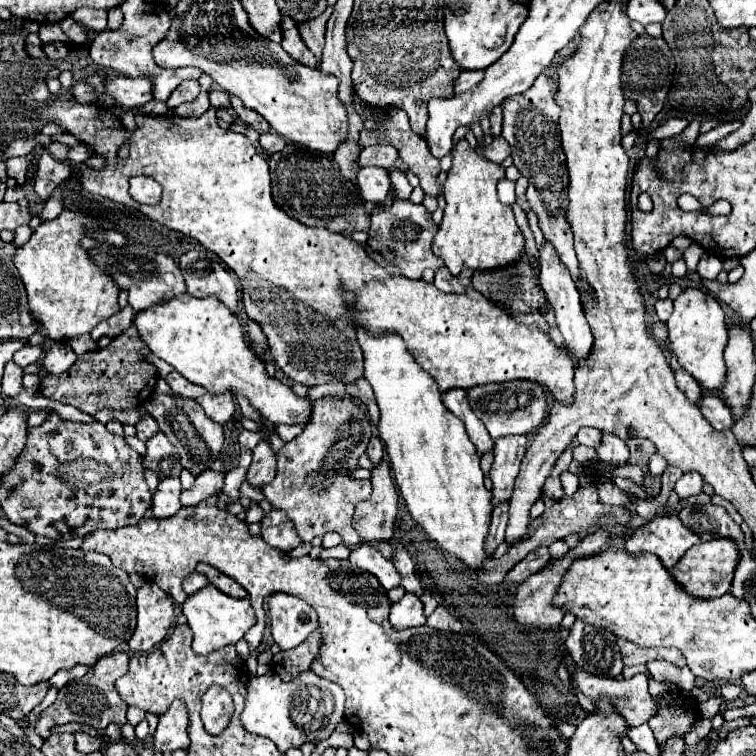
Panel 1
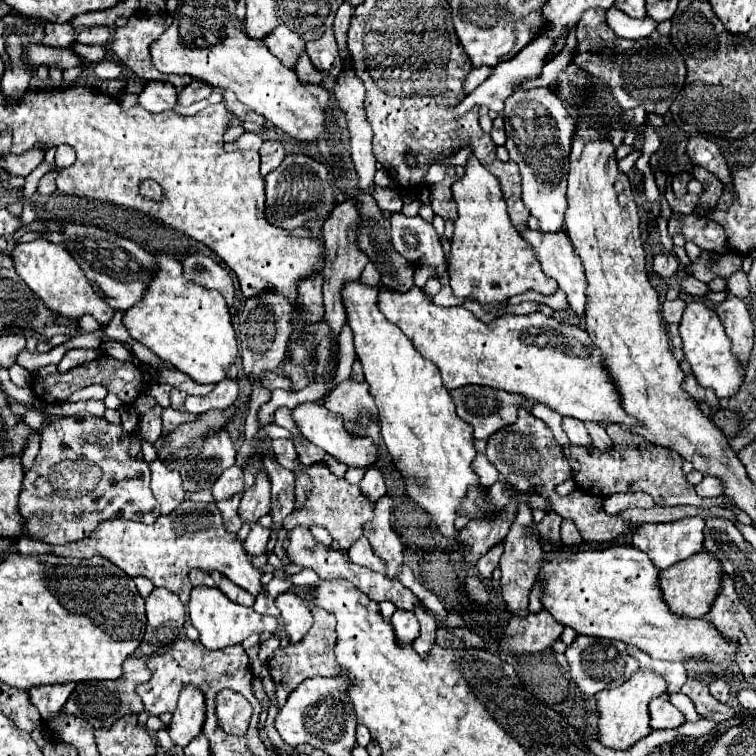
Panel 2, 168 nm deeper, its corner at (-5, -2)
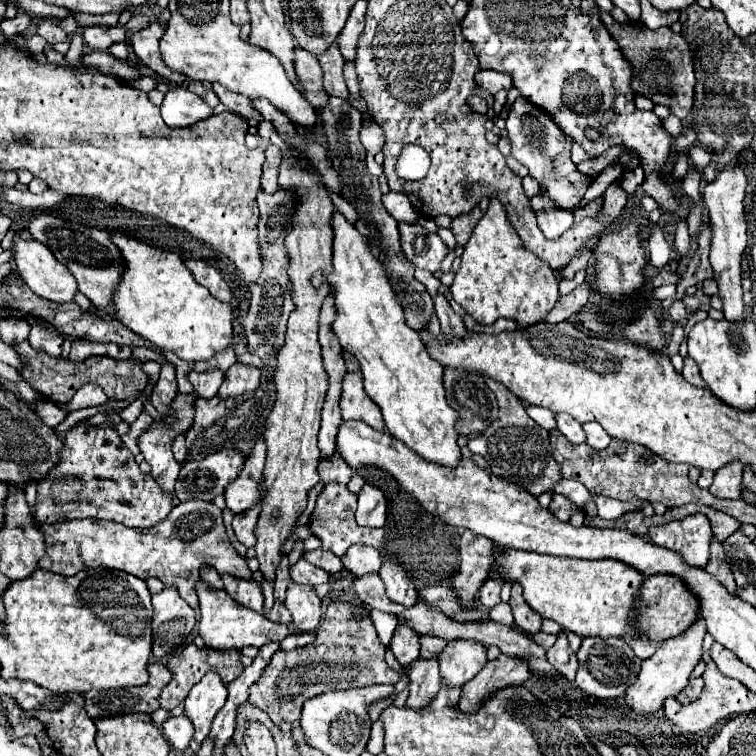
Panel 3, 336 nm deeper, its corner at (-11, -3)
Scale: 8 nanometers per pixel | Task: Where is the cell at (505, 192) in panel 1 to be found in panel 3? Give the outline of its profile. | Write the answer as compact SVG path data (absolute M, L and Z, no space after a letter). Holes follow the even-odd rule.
M535 195L531 197L531 207L537 213L539 219L539 229L547 239L557 239L561 237L571 225L573 225L573 215L565 209L557 209L547 197Z

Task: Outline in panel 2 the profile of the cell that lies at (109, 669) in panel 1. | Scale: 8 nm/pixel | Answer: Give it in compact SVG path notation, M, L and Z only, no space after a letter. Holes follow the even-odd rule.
M129 658L129 662L125 662L125 674L119 680L105 680L105 682L79 682L75 686L75 692L69 696L67 704L63 706L65 712L75 714L77 718L85 718L93 728L105 728L105 726L113 726L113 722L117 722L119 718L123 718L125 714L133 712L141 712L141 698L137 696L135 688L143 682L147 682L151 678L151 672L145 664L143 658Z

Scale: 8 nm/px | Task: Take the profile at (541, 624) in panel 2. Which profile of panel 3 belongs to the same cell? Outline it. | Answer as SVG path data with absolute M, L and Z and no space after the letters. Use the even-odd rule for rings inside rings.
M499 655L497 659L489 661L479 671L479 675L475 675L475 679L465 683L461 701L459 701L459 709L465 713L477 711L479 703L485 697L489 697L493 691L497 691L499 687L507 687L507 685L521 685L527 681L529 673L531 671L525 659Z

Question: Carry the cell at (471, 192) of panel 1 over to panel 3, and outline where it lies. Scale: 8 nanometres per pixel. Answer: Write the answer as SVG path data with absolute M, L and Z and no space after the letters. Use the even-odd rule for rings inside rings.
M497 197L489 199L485 215L475 225L465 251L461 255L461 267L455 273L451 285L453 299L483 325L495 323L499 317L517 319L519 325L533 325L559 301L559 281L553 277L551 267L537 255L527 251L507 219L507 211Z

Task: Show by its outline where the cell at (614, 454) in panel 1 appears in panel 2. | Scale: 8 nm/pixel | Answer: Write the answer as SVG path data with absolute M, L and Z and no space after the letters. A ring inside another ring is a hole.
M585 422L585 428L587 428L589 438L591 438L591 442L593 442L595 448L599 448L599 450L609 450L611 442L609 442L609 436L607 436L607 432L605 432L605 426L601 426L601 424L597 424L597 422Z

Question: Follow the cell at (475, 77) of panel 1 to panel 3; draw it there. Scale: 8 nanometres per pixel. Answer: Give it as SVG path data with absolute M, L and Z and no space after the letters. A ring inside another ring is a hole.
M487 69L487 71L477 71L477 73L475 73L475 83L477 83L481 89L489 91L491 95L495 95L499 89L511 89L511 85L513 85L513 81L511 81L509 75L497 73L497 71L491 71L491 69Z

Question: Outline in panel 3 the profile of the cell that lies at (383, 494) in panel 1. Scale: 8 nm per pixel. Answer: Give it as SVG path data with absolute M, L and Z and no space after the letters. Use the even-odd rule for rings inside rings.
M385 555L383 567L379 571L379 577L383 579L385 587L387 587L387 595L391 601L401 603L405 607L411 607L417 599L415 595L415 587L413 581L407 577L407 573L401 569L399 561L395 555Z

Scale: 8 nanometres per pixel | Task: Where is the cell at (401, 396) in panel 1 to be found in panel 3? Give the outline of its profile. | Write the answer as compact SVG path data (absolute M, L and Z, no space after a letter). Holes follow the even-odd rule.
M335 211L331 225L335 231L333 273L315 275L313 285L327 283L335 291L337 319L331 325L335 335L343 349L359 359L365 391L381 407L389 433L423 459L457 467L463 457L457 445L457 411L445 399L443 367L429 357L417 331L407 327L385 269L371 255L367 239L339 211Z

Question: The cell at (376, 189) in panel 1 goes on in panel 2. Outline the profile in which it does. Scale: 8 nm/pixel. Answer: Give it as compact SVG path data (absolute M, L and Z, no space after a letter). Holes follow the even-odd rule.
M375 186L373 196L375 196L381 210L387 210L387 212L395 214L395 212L401 212L401 208L403 208L403 196L401 196L401 192L397 188Z

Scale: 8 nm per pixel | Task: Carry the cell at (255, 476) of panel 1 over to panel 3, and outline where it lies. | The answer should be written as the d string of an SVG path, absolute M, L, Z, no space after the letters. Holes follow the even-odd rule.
M259 503L251 511L243 515L235 515L233 519L233 531L245 547L255 545L255 519L259 519Z

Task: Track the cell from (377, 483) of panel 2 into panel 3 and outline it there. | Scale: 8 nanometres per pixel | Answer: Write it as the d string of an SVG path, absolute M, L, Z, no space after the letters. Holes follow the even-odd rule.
M365 483L359 491L357 523L363 527L383 527L387 521L387 499L375 483Z

